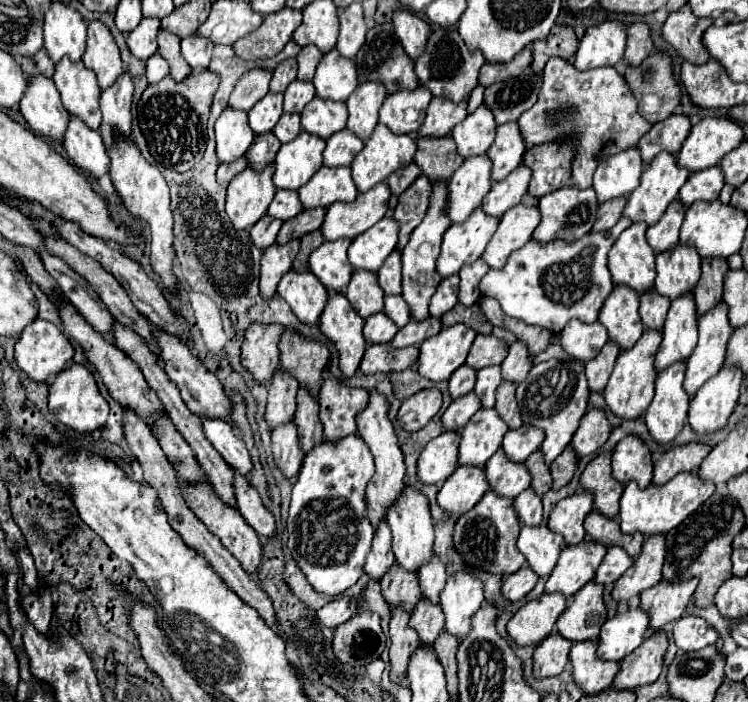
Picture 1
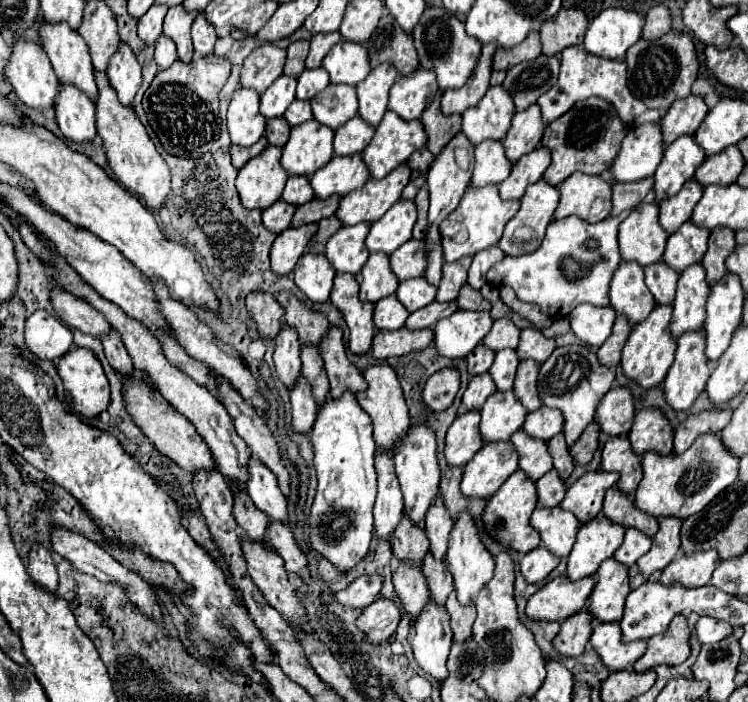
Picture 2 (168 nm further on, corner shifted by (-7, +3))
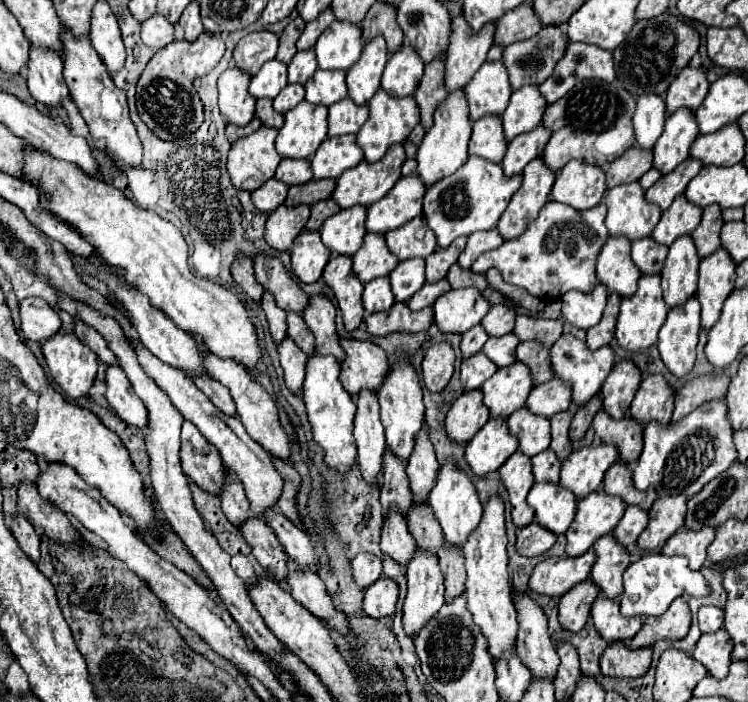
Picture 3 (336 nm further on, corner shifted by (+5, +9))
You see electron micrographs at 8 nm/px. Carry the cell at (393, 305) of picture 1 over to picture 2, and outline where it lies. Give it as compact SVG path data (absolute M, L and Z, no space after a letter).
M416 277L400 283L396 289L396 297L410 313L414 313L434 301L436 287L432 287L424 277Z

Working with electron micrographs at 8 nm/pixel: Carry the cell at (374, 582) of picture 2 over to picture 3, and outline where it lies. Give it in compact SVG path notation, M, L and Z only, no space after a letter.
M358 553L352 559L352 571L354 571L356 583L366 589L382 575L382 559L372 553Z

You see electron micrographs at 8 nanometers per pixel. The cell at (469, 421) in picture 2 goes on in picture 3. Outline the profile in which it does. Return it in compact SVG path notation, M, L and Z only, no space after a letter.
M480 389L466 391L454 401L452 409L448 411L446 417L448 437L458 443L468 443L488 419L490 419L488 409L482 401Z

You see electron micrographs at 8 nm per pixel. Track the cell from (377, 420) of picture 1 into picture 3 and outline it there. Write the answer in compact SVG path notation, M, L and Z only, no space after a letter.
M340 339L342 349L346 353L342 361L340 381L350 395L360 393L362 389L378 391L384 373L388 373L388 357L386 353L370 341L356 339Z

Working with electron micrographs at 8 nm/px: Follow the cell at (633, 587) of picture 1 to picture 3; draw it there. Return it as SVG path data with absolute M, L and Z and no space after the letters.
M668 495L658 497L650 509L650 521L646 529L638 537L638 547L642 551L656 551L664 545L668 537L672 537L684 523L686 517L686 501L684 495Z

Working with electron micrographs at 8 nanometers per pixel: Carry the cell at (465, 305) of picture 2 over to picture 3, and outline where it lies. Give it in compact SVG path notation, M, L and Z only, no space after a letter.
M454 263L448 271L448 281L452 289L462 289L462 287L472 287L474 285L474 273L472 269L460 269L458 263Z

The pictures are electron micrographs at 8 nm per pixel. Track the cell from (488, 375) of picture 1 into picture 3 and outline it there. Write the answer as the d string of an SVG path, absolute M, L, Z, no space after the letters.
M512 333L502 335L502 337L490 337L484 345L484 353L498 365L498 367L508 367L516 361L514 353L516 353L516 345L520 341L516 337L512 337Z

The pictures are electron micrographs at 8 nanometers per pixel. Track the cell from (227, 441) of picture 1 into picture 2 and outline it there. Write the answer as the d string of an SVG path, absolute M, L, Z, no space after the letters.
M254 457L248 459L246 489L260 511L264 511L270 519L286 523L286 497L276 483L276 475L272 475L272 471L268 471L268 467Z

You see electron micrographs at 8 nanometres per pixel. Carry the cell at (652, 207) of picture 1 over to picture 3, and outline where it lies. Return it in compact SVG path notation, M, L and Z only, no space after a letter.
M678 109L676 113L670 113L664 133L654 145L654 167L660 169L662 175L670 173L690 155L690 145L698 133L700 129L696 125L694 111L688 113L688 109Z

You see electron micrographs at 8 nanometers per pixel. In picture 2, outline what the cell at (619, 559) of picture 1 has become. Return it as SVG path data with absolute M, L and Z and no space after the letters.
M628 529L624 533L624 543L616 549L614 559L620 561L624 567L632 567L644 553L648 553L652 539L636 529Z

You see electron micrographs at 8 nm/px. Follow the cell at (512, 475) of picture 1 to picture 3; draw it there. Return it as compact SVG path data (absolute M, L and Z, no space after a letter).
M526 407L516 409L512 417L508 417L510 433L518 437L520 451L528 457L538 455L540 451L550 447L550 419L548 417L536 417L534 413L528 413Z

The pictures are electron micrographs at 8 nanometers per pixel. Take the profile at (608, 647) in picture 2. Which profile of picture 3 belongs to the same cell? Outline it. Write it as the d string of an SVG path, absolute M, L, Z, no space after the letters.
M598 597L592 605L592 621L598 633L606 641L630 641L642 627L642 617L624 617L620 613L620 601L608 601Z

